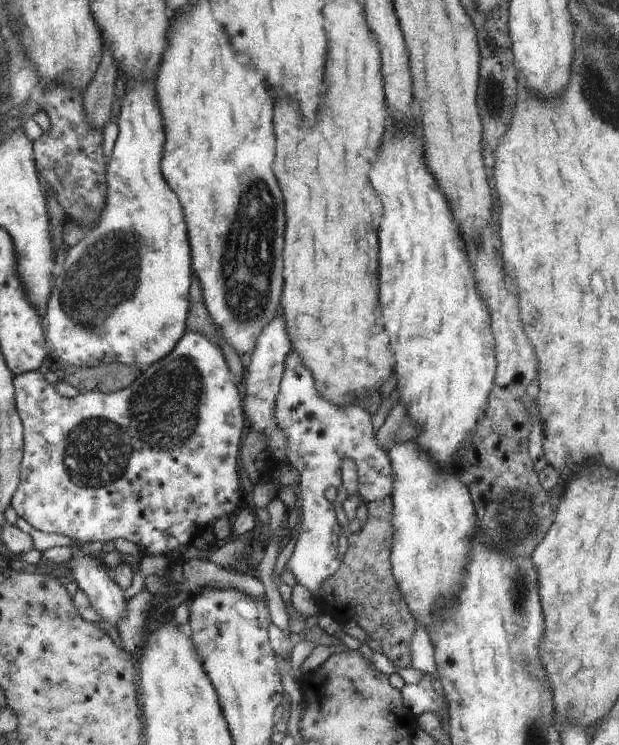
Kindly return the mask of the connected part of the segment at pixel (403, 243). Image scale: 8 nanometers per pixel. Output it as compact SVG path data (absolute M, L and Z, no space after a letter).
M406 136L406 138L392 138L392 142L384 142L380 152L378 152L378 158L374 160L372 164L372 170L370 170L370 178L372 178L372 186L378 188L378 194L380 194L380 200L382 200L382 206L384 206L384 218L382 218L382 224L380 224L380 232L378 232L378 238L380 238L379 250L380 250L380 322L388 334L388 340L390 340L390 348L394 352L394 358L396 358L396 380L398 392L400 393L399 402L402 402L406 406L406 412L408 416L414 420L414 424L422 430L420 436L416 438L418 446L422 450L426 450L430 454L432 460L436 460L438 466L446 469L452 462L452 454L454 452L460 452L464 446L468 446L470 442L470 436L472 432L476 430L476 424L478 424L478 418L484 416L484 410L486 410L486 402L488 402L488 394L494 386L493 381L495 378L495 371L498 366L495 356L494 338L490 327L490 312L488 312L488 306L484 306L482 298L478 296L476 292L476 286L474 286L474 278L472 278L472 272L470 272L470 262L466 258L469 249L467 248L464 238L462 238L462 232L452 216L452 210L450 210L451 202L448 202L448 198L444 196L444 192L440 190L438 182L434 182L432 174L426 170L424 166L424 160L422 160L422 154L418 152L418 146L414 144L416 138L414 136Z

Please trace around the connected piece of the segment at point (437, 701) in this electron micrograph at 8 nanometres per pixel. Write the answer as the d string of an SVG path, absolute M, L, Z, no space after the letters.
M424 675L418 685L405 685L401 689L404 705L418 716L424 712L436 713L442 720L442 698L433 689L434 678Z

